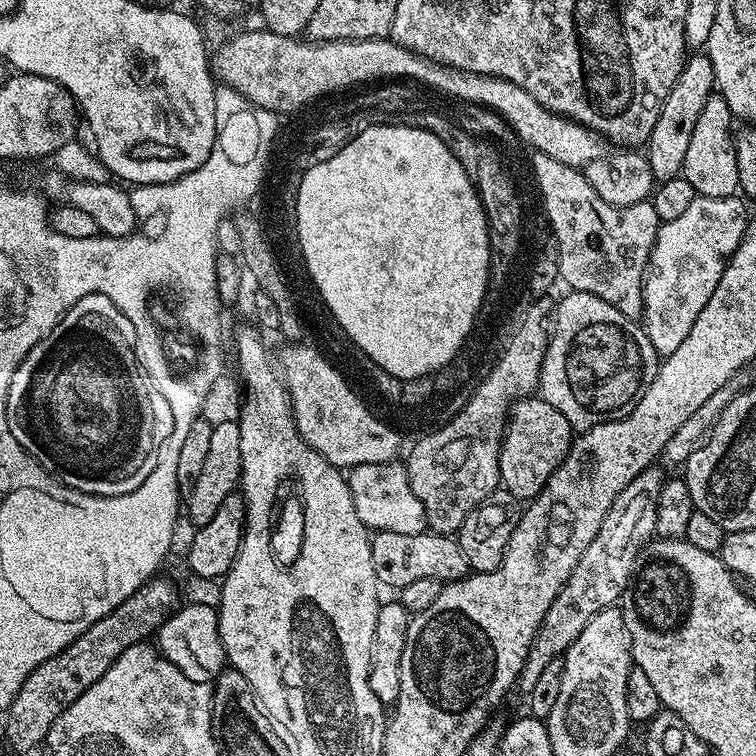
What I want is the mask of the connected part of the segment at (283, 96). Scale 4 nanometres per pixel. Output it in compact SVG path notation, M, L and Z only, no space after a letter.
M259 30L260 32L242 32L238 36L234 37L233 40L228 40L224 45L221 46L220 49L215 49L214 55L210 60L210 67L214 73L215 79L219 81L221 85L224 85L228 88L232 88L237 92L238 96L244 96L246 99L250 101L250 103L264 108L266 111L270 111L275 114L282 114L282 112L292 112L297 108L297 110L303 109L307 105L311 105L313 102L316 102L319 96L324 96L327 92L336 92L339 88L352 88L355 84L364 84L367 80L380 80L376 82L392 82L395 76L401 76L404 80L417 80L420 84L425 84L426 87L432 88L428 90L435 90L437 93L443 94L445 97L466 102L470 102L471 104L477 104L478 106L482 106L483 108L487 108L489 111L496 113L512 128L513 134L515 134L519 140L521 145L529 144L530 147L536 148L535 150L539 155L549 156L550 158L554 158L558 162L562 162L566 166L570 166L571 168L579 168L583 169L585 164L589 164L590 162L594 162L600 156L605 155L606 148L602 143L601 137L597 136L596 133L589 130L586 126L582 126L581 124L576 124L572 120L567 120L565 116L559 116L558 114L554 114L550 110L546 110L544 106L542 106L536 98L531 97L530 94L526 94L526 90L522 90L520 86L514 86L512 82L506 82L504 78L494 78L493 76L482 76L480 74L474 74L473 72L459 72L456 68L445 68L443 64L436 64L432 60L427 60L425 56L419 56L418 54L414 54L410 50L406 50L402 46L398 46L395 42L393 42L390 38L381 38L379 40L321 40L319 42L309 42L304 38L297 38L295 36L283 36L282 34L274 34L273 32L267 30Z

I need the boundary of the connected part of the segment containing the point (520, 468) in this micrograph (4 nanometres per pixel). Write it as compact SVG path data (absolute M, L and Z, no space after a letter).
M541 396L524 397L513 404L500 448L501 487L518 502L530 502L544 488L549 476L572 449L574 429L554 406Z

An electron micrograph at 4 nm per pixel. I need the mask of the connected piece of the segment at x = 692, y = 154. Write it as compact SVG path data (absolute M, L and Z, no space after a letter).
M713 94L702 106L698 122L694 125L694 134L690 138L690 147L686 150L683 178L694 186L698 196L706 198L726 198L740 192L738 182L738 158L734 150L734 117L730 106L718 94Z

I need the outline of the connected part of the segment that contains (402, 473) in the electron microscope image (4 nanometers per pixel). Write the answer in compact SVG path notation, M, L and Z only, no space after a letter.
M403 463L363 464L351 469L346 479L354 498L354 510L358 510L358 518L362 518L365 528L394 534L418 534L425 531L424 507L410 486L408 469Z

